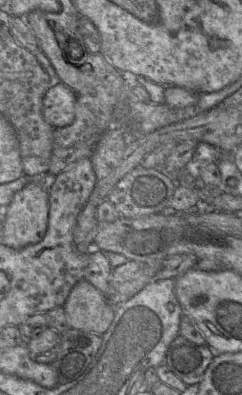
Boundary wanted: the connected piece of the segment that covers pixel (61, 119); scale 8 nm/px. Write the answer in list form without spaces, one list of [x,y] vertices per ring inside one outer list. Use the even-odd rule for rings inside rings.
[[[63,83],[53,84],[43,98],[44,120],[53,128],[72,124],[75,119],[77,94]]]

